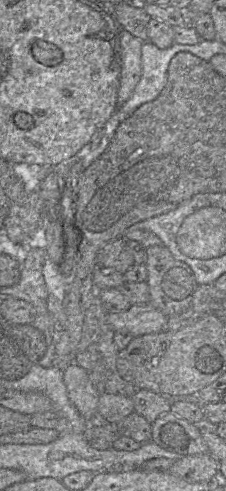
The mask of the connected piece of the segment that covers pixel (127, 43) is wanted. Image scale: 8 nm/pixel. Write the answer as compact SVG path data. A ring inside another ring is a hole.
M126 30L120 32L121 71L117 96L118 107L130 98L140 79L141 48L144 42Z

